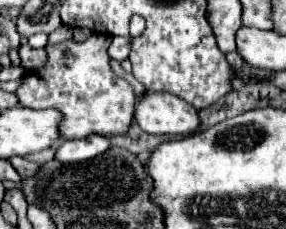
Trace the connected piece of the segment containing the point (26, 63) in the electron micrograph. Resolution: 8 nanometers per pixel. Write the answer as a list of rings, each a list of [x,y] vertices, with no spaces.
[[[24,44],[18,48],[18,54],[20,54],[20,62],[22,62],[20,66],[26,70],[36,70],[36,68],[44,66],[44,62],[46,62],[46,52],[42,48],[34,50],[28,44]]]

